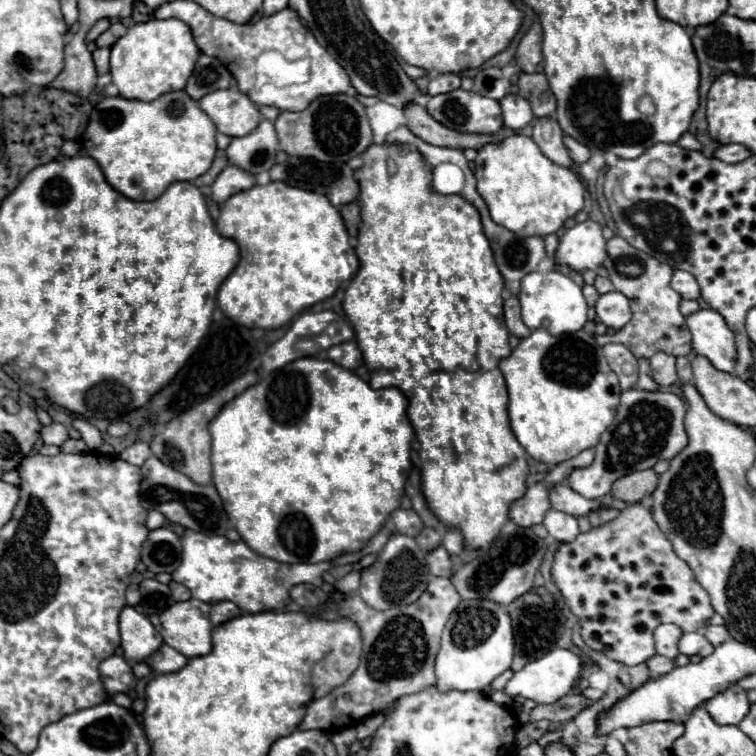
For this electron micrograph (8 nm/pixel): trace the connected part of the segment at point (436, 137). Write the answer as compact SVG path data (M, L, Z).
M408 104L404 108L404 114L408 116L410 124L408 128L422 138L428 144L434 146L450 146L450 148L474 148L480 150L480 146L488 142L500 142L496 136L490 134L460 134L456 130L448 130L440 122L436 122L422 106L418 104Z

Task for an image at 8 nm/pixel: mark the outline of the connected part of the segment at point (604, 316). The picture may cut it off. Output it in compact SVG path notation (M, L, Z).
M608 292L602 294L596 302L596 316L598 320L614 330L620 330L624 324L630 322L632 312L630 312L630 304L628 298L622 292Z

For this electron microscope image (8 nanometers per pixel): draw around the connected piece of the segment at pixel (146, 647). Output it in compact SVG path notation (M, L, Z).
M126 606L120 612L120 638L124 660L130 664L146 660L162 646L162 636L152 626L152 622L132 606Z

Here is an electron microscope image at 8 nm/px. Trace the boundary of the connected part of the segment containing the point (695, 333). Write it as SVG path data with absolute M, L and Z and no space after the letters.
M712 308L698 310L686 316L686 324L692 332L692 348L696 354L706 356L718 370L734 372L736 346L734 332L726 320Z

